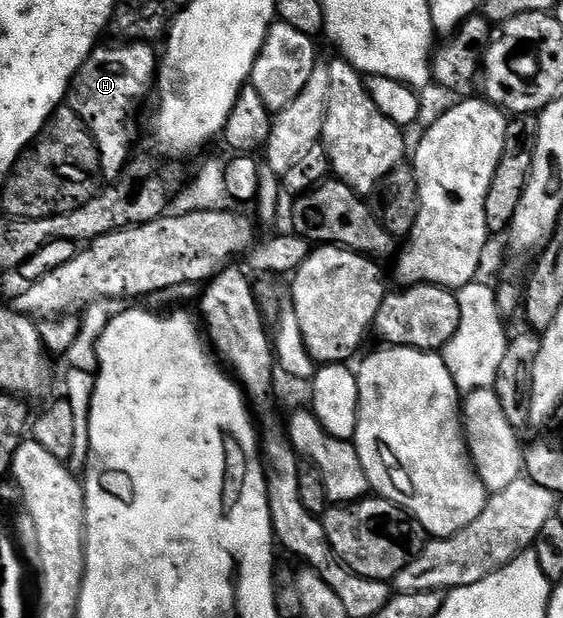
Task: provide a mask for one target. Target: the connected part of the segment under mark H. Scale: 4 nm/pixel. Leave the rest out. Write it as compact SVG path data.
M144 41L116 43L114 47L99 44L70 83L68 105L82 118L96 141L105 180L117 180L132 157L130 146L134 135L130 132L129 119L138 103L144 102L149 93L151 96L157 80L158 55L151 47Z

